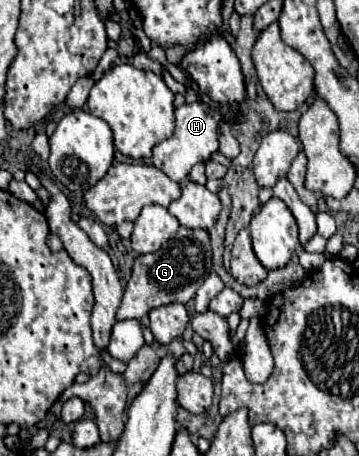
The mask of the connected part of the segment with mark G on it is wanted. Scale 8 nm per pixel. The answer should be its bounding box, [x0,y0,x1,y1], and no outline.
[116,227,212,319]

